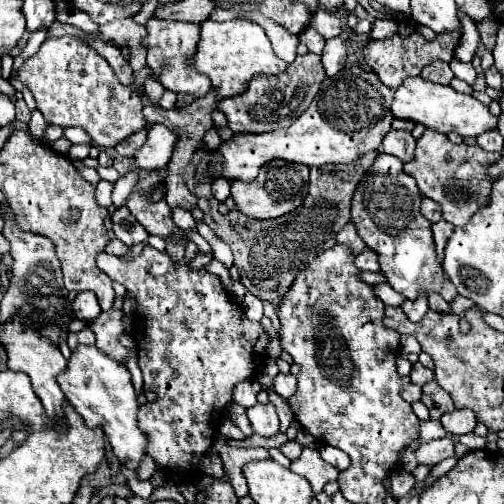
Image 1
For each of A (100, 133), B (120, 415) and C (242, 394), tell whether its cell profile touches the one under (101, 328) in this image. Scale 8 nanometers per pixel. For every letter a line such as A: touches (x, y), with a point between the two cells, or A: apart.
A: apart
B: touches (108, 355)
C: apart

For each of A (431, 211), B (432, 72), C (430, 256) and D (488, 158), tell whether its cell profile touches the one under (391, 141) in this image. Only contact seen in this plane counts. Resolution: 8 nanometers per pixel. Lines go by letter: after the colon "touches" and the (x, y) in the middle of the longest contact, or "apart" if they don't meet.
A: apart
B: apart
C: touches (392, 155)
D: touches (413, 154)

